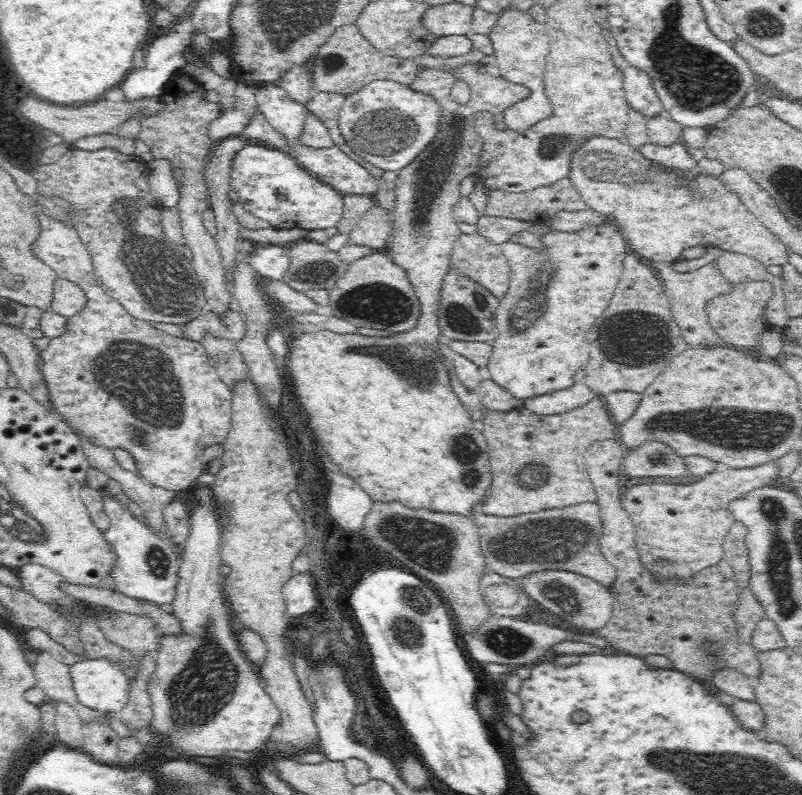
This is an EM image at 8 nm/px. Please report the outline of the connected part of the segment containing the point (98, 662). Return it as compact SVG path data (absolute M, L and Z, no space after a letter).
M108 657L84 658L69 665L69 675L76 698L85 708L90 707L115 715L123 712L129 699L129 681L128 676L124 674L124 667L118 660Z

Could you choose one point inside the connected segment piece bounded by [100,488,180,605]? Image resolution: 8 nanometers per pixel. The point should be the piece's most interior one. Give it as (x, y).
(146, 567)

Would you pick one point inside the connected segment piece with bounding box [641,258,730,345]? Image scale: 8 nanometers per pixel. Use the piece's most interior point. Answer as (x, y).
(687, 293)

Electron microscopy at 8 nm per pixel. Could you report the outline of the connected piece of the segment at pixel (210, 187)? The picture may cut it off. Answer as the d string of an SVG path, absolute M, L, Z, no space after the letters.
M243 136L223 138L215 141L203 166L203 179L207 188L210 212L230 212L228 197L231 190L230 169L234 153L247 143Z

